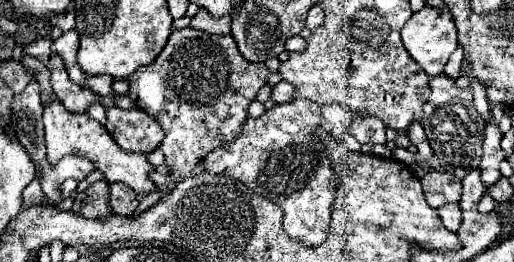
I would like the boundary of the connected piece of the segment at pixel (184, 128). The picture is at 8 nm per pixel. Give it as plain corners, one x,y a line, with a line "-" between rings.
186,27
172,31
156,61
128,79
128,97
164,129
166,137
160,149
166,157
166,167
172,173
188,175
206,153
242,131
242,123
248,119
248,105
268,75
270,71
264,63
250,63
240,55
232,35
210,35

